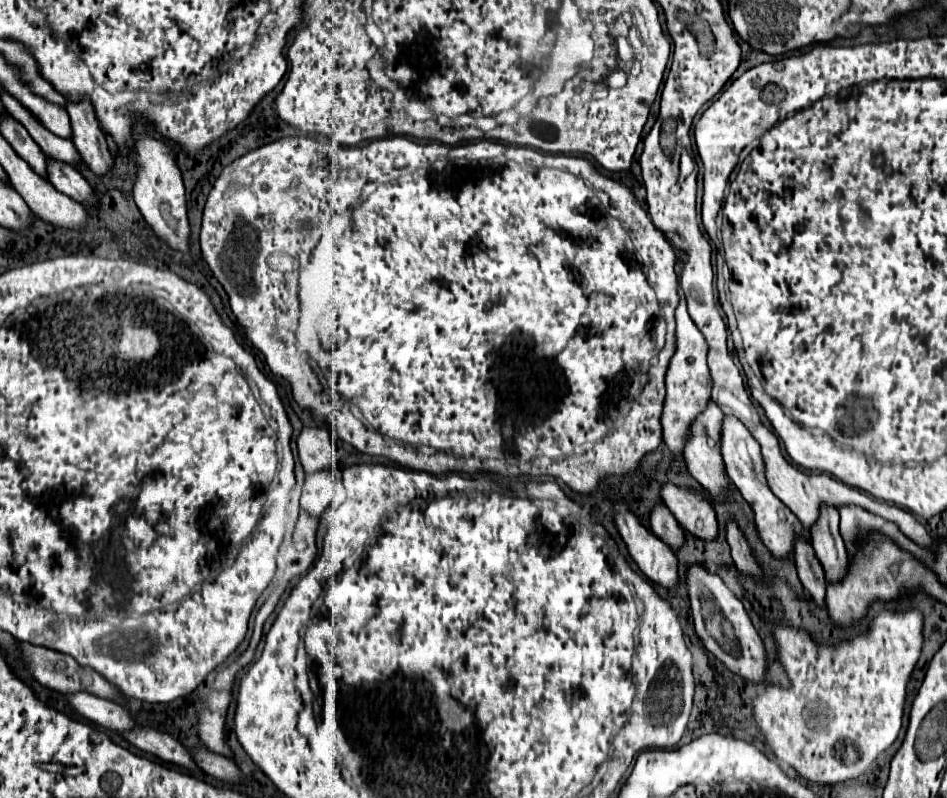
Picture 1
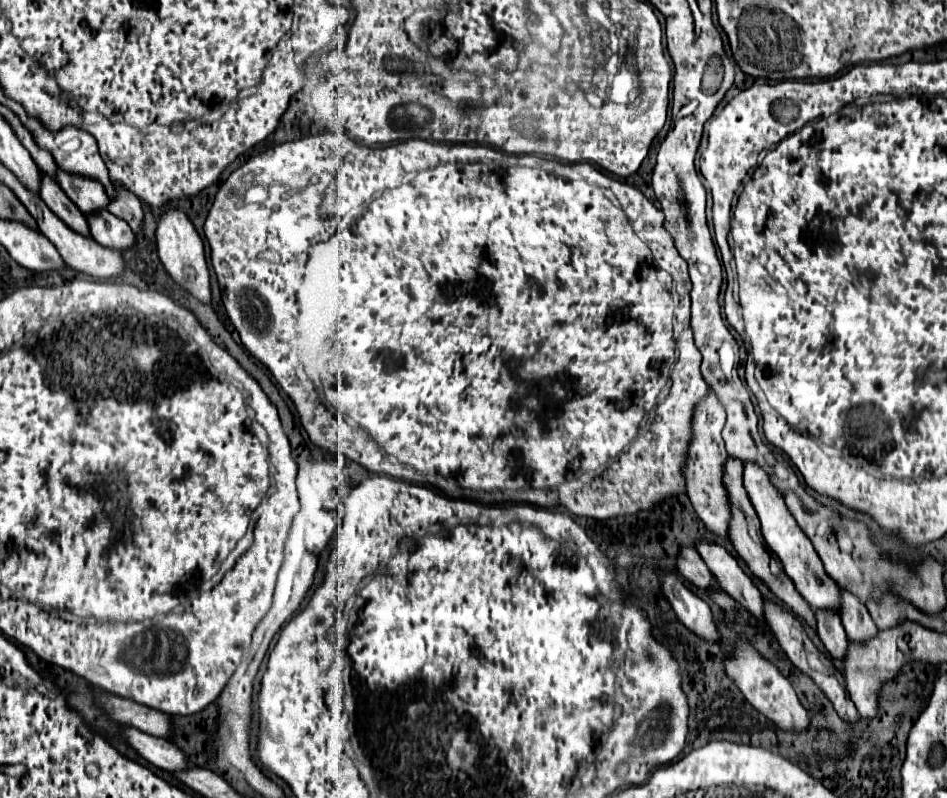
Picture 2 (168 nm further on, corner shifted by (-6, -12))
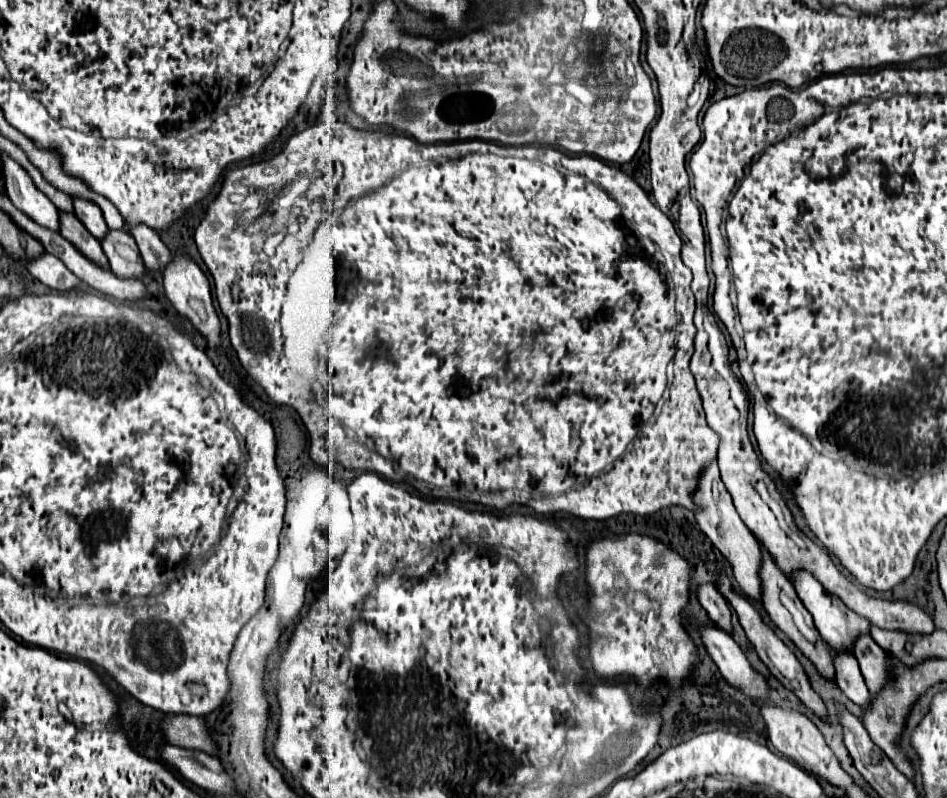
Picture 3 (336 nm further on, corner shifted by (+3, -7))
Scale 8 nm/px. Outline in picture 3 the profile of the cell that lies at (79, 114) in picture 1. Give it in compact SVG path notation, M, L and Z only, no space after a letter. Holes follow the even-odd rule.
M144 223L130 225L128 229L132 231L132 237L136 239L144 265L148 269L162 269L170 261L170 249L162 243L160 235L154 229Z

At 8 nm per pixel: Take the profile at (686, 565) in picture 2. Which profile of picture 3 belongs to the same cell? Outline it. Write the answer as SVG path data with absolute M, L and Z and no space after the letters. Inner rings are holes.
M702 583L696 587L696 597L700 605L708 611L708 617L724 631L730 631L730 605L714 587L714 583Z

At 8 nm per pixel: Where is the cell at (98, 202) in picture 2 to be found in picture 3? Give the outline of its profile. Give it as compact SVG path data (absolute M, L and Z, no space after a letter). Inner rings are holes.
M72 197L72 203L74 203L74 213L76 217L84 223L84 227L96 237L104 237L104 233L108 231L106 227L106 221L102 217L102 211L96 203L88 201L88 199L82 199L82 197Z

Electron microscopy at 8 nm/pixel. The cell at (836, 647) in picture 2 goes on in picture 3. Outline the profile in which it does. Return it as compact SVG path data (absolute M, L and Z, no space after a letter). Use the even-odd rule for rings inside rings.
M832 649L832 659L834 659L834 669L836 669L836 683L838 687L848 695L850 701L864 705L868 701L868 687L864 683L864 677L858 669L858 661L852 653L836 653Z

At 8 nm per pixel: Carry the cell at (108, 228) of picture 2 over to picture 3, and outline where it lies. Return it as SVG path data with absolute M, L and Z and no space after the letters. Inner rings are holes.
M110 229L100 245L108 257L112 271L122 273L122 277L144 275L144 263L138 253L138 245L128 231L124 233L124 229Z

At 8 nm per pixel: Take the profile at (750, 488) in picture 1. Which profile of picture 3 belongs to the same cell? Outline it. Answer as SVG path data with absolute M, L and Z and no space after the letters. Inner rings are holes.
M796 569L792 575L792 585L800 597L800 601L804 603L804 607L810 611L810 615L814 617L814 625L820 631L820 637L832 647L832 649L852 649L852 641L854 637L858 637L860 633L870 631L870 621L856 615L852 609L848 609L836 595L830 595L818 579L814 579L812 573L808 573L806 569Z

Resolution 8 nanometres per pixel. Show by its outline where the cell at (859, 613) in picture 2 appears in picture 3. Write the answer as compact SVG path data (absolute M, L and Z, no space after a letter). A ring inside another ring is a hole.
M864 633L854 639L852 653L858 659L858 665L866 679L868 689L876 689L876 685L884 681L884 649L876 645L870 633Z

